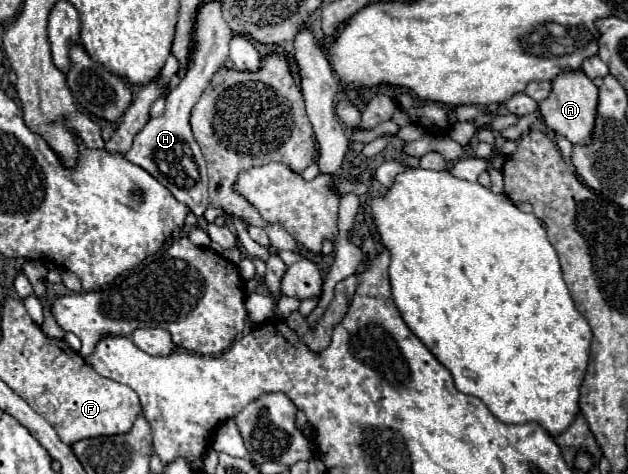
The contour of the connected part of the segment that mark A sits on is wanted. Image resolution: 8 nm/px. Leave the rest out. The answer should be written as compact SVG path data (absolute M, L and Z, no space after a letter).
M562 72L552 80L552 92L546 100L540 102L540 114L544 124L558 136L564 136L572 144L590 144L592 130L596 120L598 106L598 88L584 72Z

